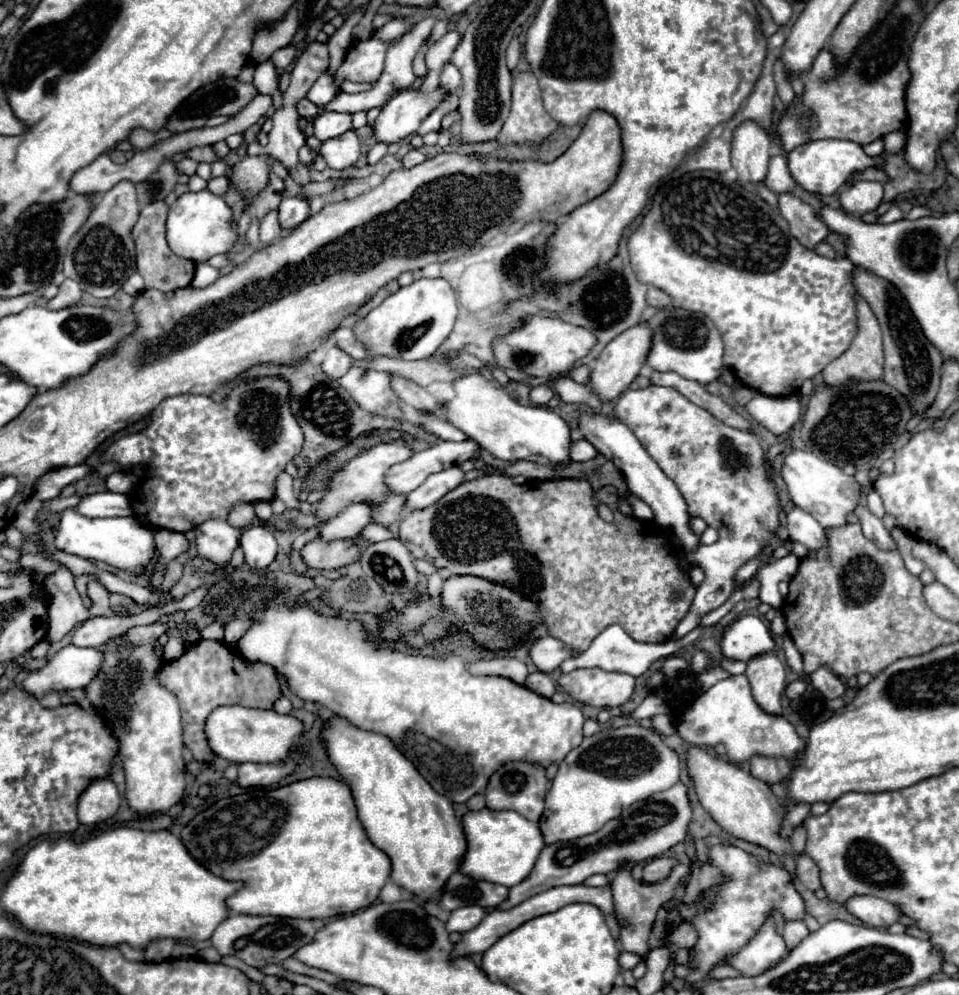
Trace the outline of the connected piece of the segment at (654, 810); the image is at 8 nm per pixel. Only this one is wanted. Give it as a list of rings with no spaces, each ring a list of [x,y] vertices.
[[[677,782],[673,788],[653,794],[647,800],[635,802],[623,814],[611,822],[607,822],[601,830],[587,834],[577,840],[569,842],[557,842],[551,846],[545,846],[529,872],[529,876],[509,888],[509,896],[497,906],[497,910],[509,910],[529,896],[535,896],[539,892],[549,890],[551,886],[563,886],[563,884],[581,884],[585,878],[593,874],[607,874],[621,866],[623,860],[627,862],[643,862],[649,858],[657,858],[665,854],[671,846],[681,842],[685,838],[687,822],[691,818],[691,806],[687,798],[685,784]]]

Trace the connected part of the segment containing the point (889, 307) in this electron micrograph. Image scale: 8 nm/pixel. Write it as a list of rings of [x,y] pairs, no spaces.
[[[857,266],[851,272],[851,276],[853,276],[853,286],[867,300],[867,304],[873,308],[873,312],[881,324],[883,352],[885,352],[883,380],[909,398],[915,414],[925,412],[927,406],[935,402],[935,396],[939,390],[941,366],[943,366],[941,354],[923,336],[905,298],[901,296],[899,290],[895,290],[893,284],[889,284],[889,280],[885,280],[881,276],[873,276],[873,272],[865,272],[865,268],[857,268]]]

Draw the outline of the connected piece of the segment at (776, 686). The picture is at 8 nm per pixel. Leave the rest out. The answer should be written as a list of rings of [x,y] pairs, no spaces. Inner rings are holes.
[[[775,652],[753,656],[745,676],[751,682],[755,702],[769,714],[781,714],[781,694],[785,690],[785,668]]]

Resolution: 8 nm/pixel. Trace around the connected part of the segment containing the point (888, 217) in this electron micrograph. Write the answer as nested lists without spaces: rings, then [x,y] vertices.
[[[892,206],[884,215],[877,219],[877,223],[888,224],[904,218],[904,213],[898,206]]]

